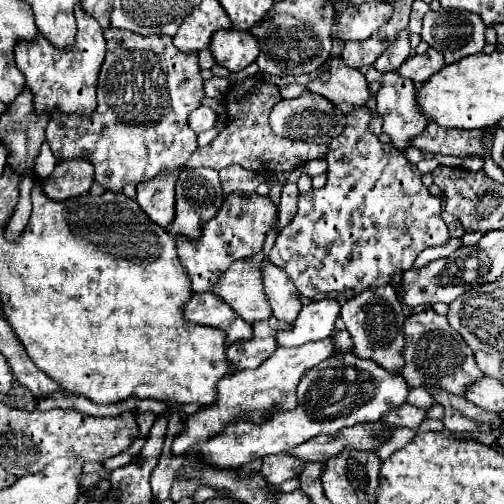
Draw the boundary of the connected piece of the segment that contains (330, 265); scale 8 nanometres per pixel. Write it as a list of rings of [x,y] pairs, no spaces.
[[[356,109],[356,111],[346,115],[346,129],[344,129],[344,133],[338,135],[336,139],[332,139],[332,143],[328,147],[328,155],[326,155],[326,161],[328,161],[328,171],[326,171],[328,183],[322,189],[310,189],[306,195],[300,195],[298,211],[296,211],[294,219],[290,221],[288,227],[284,227],[280,231],[272,251],[268,255],[268,259],[276,267],[282,267],[288,273],[288,277],[296,285],[298,293],[308,297],[308,299],[314,299],[318,293],[330,293],[330,291],[336,291],[344,299],[352,299],[352,295],[360,295],[360,291],[364,291],[364,287],[382,287],[384,283],[392,283],[392,277],[396,273],[402,273],[402,271],[406,271],[406,269],[410,269],[414,265],[416,253],[422,253],[430,245],[446,245],[450,241],[448,227],[446,227],[446,223],[440,217],[440,197],[430,195],[428,187],[422,183],[422,173],[418,171],[418,167],[414,163],[410,163],[404,155],[400,155],[400,151],[396,151],[396,147],[380,143],[374,133],[366,131],[366,125],[370,123],[370,119],[372,119],[372,113],[368,109]]]

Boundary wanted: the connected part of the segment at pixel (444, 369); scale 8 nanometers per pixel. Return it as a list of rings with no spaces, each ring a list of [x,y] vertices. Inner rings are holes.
[[[424,309],[416,315],[410,315],[404,321],[404,333],[406,333],[406,367],[402,369],[402,377],[410,387],[424,387],[424,385],[436,385],[450,393],[464,395],[464,389],[478,381],[480,375],[484,375],[472,355],[472,349],[460,339],[460,333],[452,331],[448,325],[448,319],[444,315],[438,315],[434,309]],[[424,379],[432,383],[424,383]]]

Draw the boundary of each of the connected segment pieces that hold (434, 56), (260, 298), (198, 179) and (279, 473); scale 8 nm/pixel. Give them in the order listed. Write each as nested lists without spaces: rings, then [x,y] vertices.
[[[428,49],[424,55],[410,55],[398,69],[402,77],[412,79],[416,85],[430,79],[430,75],[438,73],[444,67],[444,55],[436,49]]]
[[[236,261],[228,271],[220,275],[216,287],[212,287],[212,295],[220,297],[228,303],[244,321],[254,323],[258,319],[268,319],[272,309],[264,297],[258,271],[258,261]]]
[[[184,167],[180,173],[180,179],[176,183],[176,217],[166,229],[172,235],[180,233],[180,235],[194,239],[200,235],[200,227],[220,211],[222,201],[224,201],[222,187],[220,187],[218,173],[214,169],[208,169],[208,167],[188,169],[188,167]]]
[[[280,453],[280,455],[266,455],[262,459],[262,469],[260,475],[264,477],[266,483],[278,487],[286,479],[294,479],[302,469],[302,461],[294,459],[290,453]]]

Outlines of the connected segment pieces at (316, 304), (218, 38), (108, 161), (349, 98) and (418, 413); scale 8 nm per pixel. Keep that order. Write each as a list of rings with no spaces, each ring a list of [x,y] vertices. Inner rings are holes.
[[[322,299],[304,305],[296,317],[296,321],[276,333],[278,347],[294,347],[310,341],[322,341],[330,337],[334,331],[334,321],[340,315],[340,305],[336,299]]]
[[[216,31],[210,41],[210,51],[218,65],[230,73],[246,69],[258,55],[258,41],[248,31]]]
[[[106,29],[104,31],[108,51],[100,69],[98,79],[98,107],[94,113],[84,117],[74,115],[52,115],[46,127],[46,141],[50,143],[52,153],[60,159],[60,145],[70,145],[70,157],[88,159],[96,175],[94,179],[108,191],[120,193],[128,183],[140,183],[156,177],[164,171],[174,171],[184,167],[188,155],[194,153],[196,133],[188,127],[188,115],[200,107],[200,99],[204,97],[198,53],[180,53],[172,45],[172,37],[168,35],[138,35],[122,29]]]
[[[330,57],[328,71],[330,71],[330,79],[326,83],[322,83],[320,79],[308,83],[308,89],[312,93],[326,97],[342,113],[352,111],[352,107],[368,107],[370,101],[368,83],[358,69],[346,67],[340,57]]]
[[[406,403],[406,405],[398,407],[396,411],[388,413],[382,421],[388,423],[390,427],[408,427],[408,429],[418,431],[418,427],[422,425],[424,419],[426,419],[426,411],[424,411],[424,409]]]

